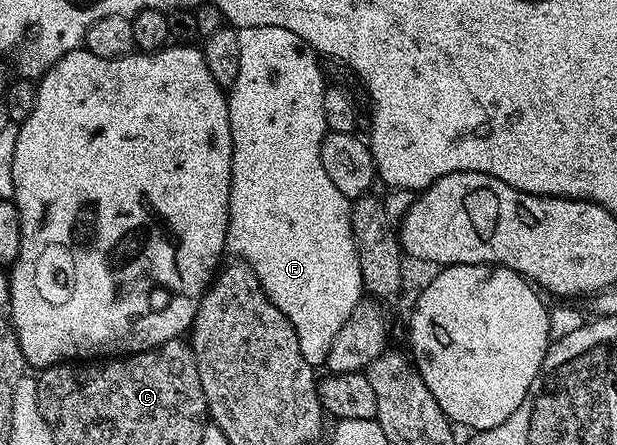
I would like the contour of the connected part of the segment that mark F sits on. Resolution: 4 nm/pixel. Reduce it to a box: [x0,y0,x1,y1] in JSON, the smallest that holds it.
[225,23,363,367]

